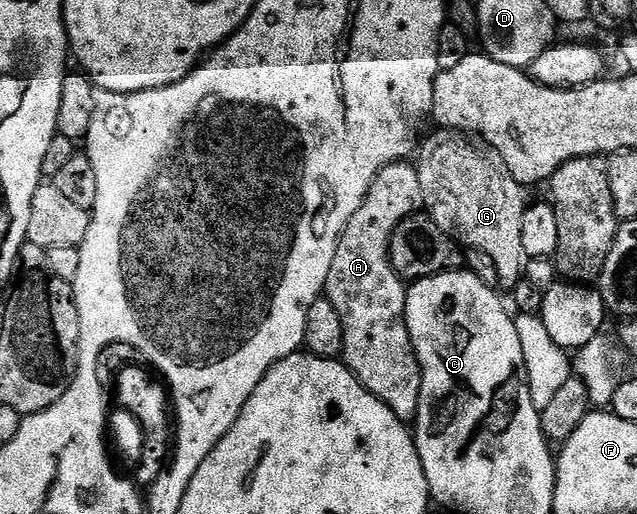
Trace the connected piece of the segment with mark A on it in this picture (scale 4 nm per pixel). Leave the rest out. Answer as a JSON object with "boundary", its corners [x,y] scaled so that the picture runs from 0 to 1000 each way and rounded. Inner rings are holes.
{"boundary":[[[641,313],[617,315],[603,323],[589,342],[564,412],[551,420],[545,444],[535,453],[532,475],[526,482],[526,506],[520,506],[520,529],[513,529],[513,553],[509,578],[526,591],[532,623],[538,623],[538,702],[560,737],[587,767],[595,780],[608,786],[628,821],[642,825],[653,815],[661,761],[661,710],[655,687],[648,683],[648,665],[642,658],[642,640],[636,621],[637,551],[631,549],[611,504],[611,469],[614,451],[636,424],[656,414],[666,403],[664,366],[658,366],[658,342],[653,321]]]}

